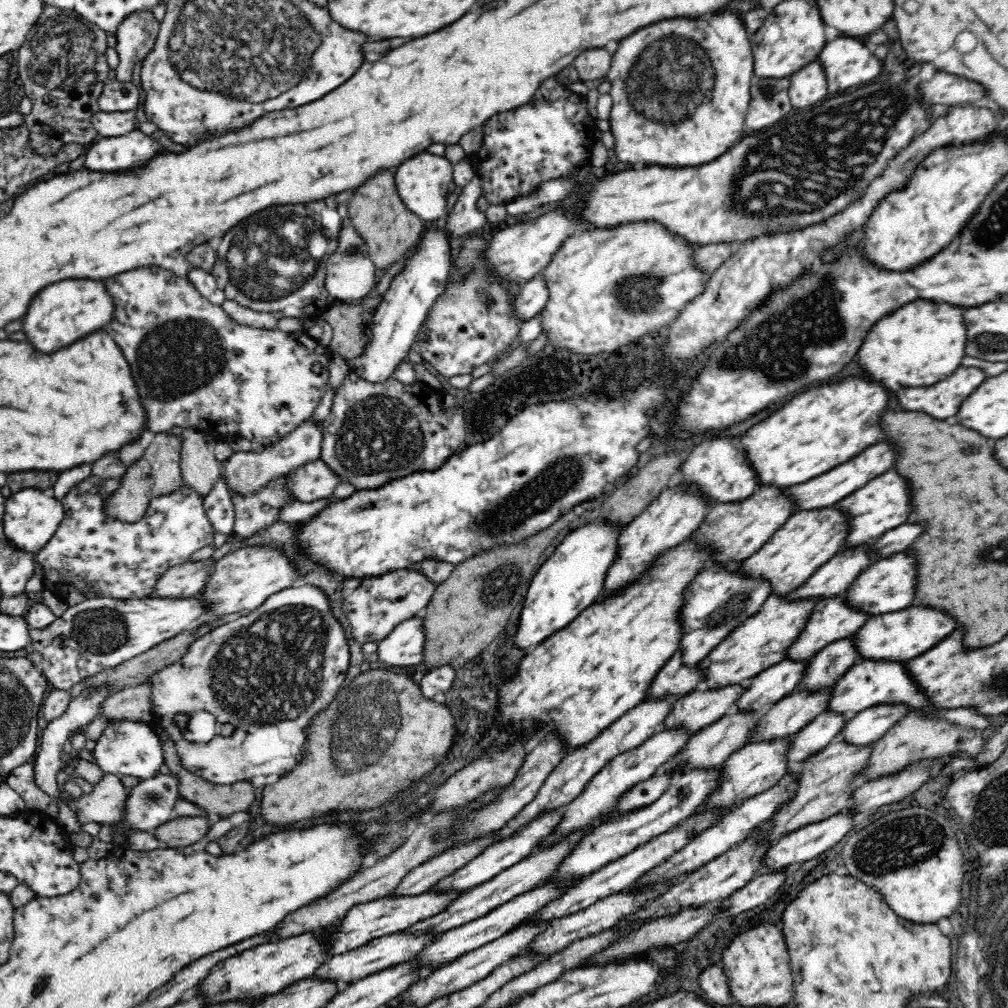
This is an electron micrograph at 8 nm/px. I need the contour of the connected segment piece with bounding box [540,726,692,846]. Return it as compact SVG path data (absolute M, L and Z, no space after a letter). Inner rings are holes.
M676 726L676 728L662 728L656 734L652 734L648 740L644 740L640 746L628 750L628 752L622 752L618 756L614 756L608 764L604 764L604 768L600 768L592 778L590 778L587 786L572 802L569 802L564 806L565 815L561 820L561 823L555 828L552 834L549 834L542 842L541 846L548 846L548 844L554 844L558 838L566 836L568 832L574 832L574 830L580 830L588 824L592 824L594 820L598 820L600 816L608 814L618 798L630 790L634 784L642 782L642 780L648 780L652 774L661 770L664 764L678 753L683 751L685 744L690 740L692 732L689 732L687 728L683 726Z

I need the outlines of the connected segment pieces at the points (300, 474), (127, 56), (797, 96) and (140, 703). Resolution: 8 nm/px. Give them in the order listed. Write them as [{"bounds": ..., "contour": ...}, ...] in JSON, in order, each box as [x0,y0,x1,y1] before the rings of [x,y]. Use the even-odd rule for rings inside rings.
[{"bounds":[289,459,347,502],"contour":[[[321,459],[298,467],[289,480],[290,495],[294,495],[296,501],[300,502],[314,502],[330,497],[341,483],[347,482]]]},{"bounds":[115,10,159,84],"contour":[[[152,10],[132,12],[118,24],[116,31],[117,45],[115,50],[119,56],[116,78],[121,84],[128,84],[132,79],[132,70],[140,64],[146,54],[154,48],[158,36],[159,22]]]},{"bounds":[789,59,828,110],"contour":[[[819,59],[789,76],[789,99],[795,110],[822,102],[828,94],[828,80]]]},{"bounds":[99,679,155,722],"contour":[[[145,679],[142,684],[126,687],[112,693],[102,704],[99,712],[109,722],[127,718],[128,720],[155,722],[152,705],[153,684]]]}]

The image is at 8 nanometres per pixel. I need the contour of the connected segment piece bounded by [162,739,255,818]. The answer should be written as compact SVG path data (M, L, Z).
M171 739L162 742L162 751L164 751L162 755L164 756L165 765L178 777L179 796L197 804L206 815L218 814L219 818L229 818L236 811L246 810L254 802L255 786L250 780L240 780L240 782L227 785L214 784L184 768L178 750L176 750L175 744Z

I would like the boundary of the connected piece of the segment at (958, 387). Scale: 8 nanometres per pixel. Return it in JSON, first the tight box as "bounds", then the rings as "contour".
{"bounds":[896,366,984,418],"contour":[[[960,366],[954,374],[934,386],[920,386],[908,392],[896,392],[904,410],[924,410],[934,414],[934,418],[950,418],[958,414],[962,400],[970,396],[978,384],[984,382],[984,372],[980,368]]]}

